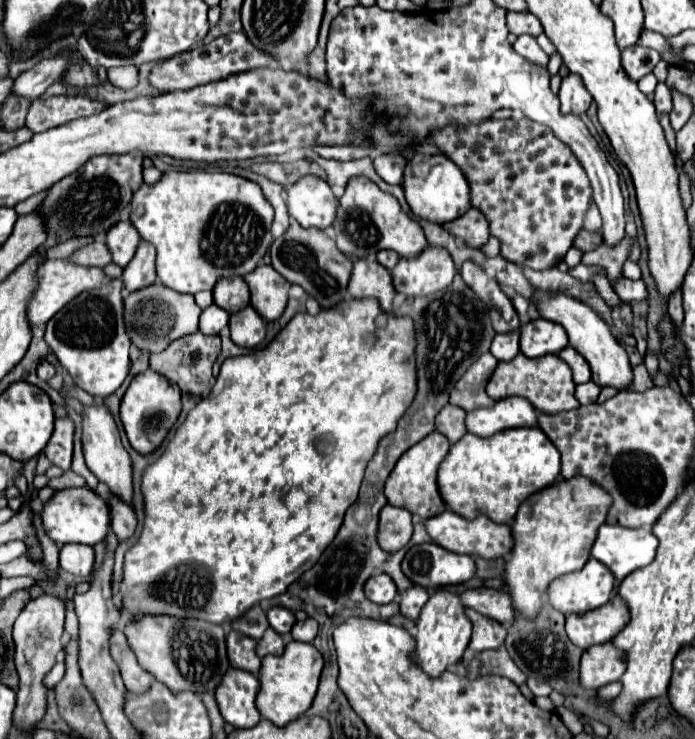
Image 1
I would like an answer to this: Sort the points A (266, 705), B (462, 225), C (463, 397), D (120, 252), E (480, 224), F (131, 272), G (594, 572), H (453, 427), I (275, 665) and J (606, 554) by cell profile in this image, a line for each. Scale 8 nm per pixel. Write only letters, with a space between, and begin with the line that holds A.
A I
B E
C
D
F
G
H
J

